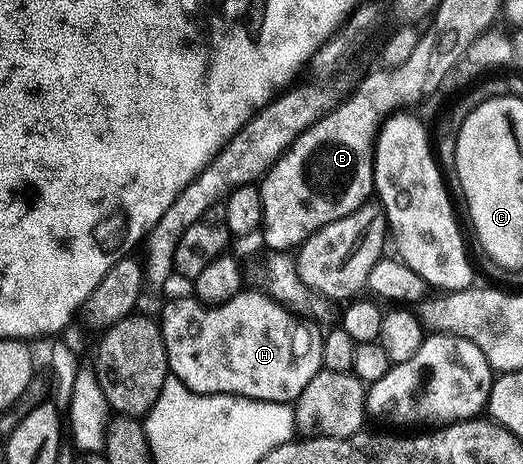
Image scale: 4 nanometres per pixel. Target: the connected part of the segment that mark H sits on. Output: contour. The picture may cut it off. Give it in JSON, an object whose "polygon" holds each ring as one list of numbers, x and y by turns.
{"polygon":[[241,290,239,295,235,295,230,301,208,305,201,303,195,297,189,299,176,299,173,303,168,303,164,307,164,319,159,320,160,332,164,334,164,344,166,345,166,357,168,358,169,372,182,381,192,391,199,395,240,395,244,399,261,399,267,403,291,404,300,396,302,389,310,385,310,381,323,368,323,343,324,335,312,323,303,323,300,319,295,319,293,312,282,303,277,303,271,295,260,291]]}

